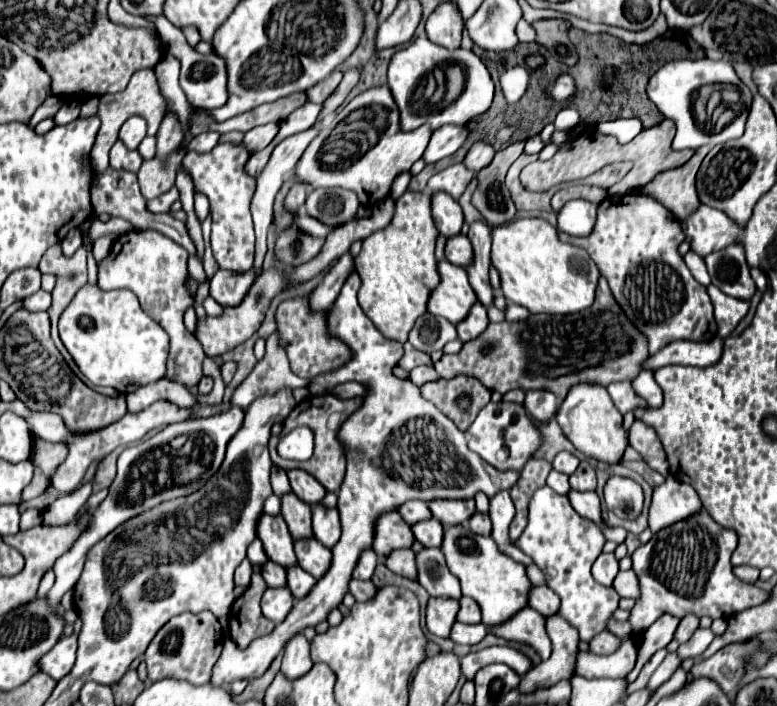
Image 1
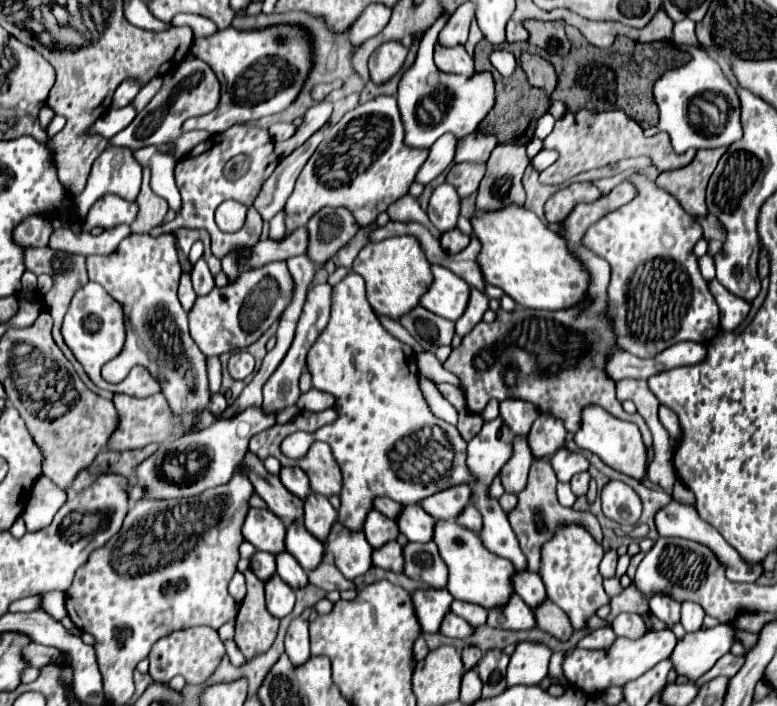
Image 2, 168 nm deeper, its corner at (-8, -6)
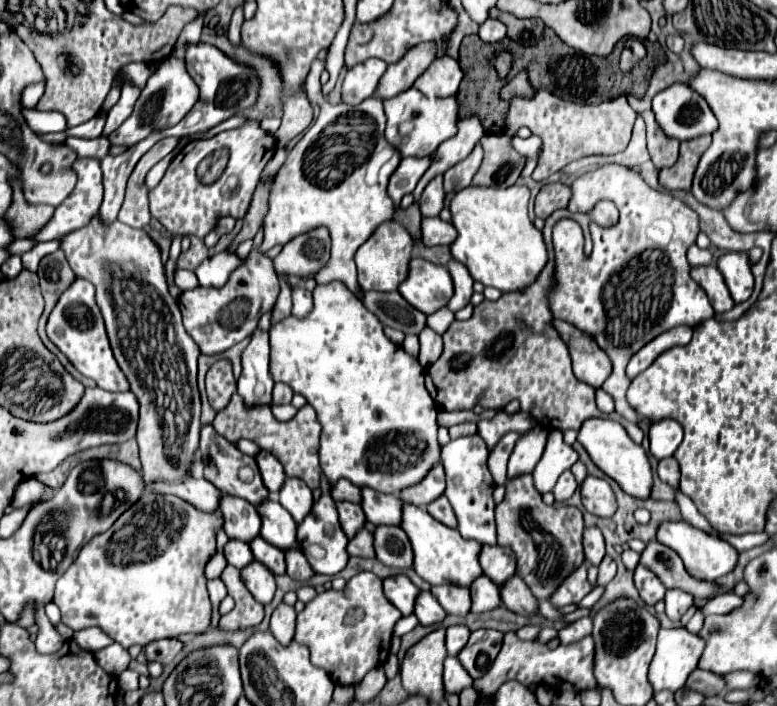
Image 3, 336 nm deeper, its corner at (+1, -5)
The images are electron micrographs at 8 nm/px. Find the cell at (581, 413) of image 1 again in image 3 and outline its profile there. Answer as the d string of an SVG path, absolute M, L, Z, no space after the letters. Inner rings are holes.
M587 419L583 423L583 427L579 429L579 437L577 441L587 449L589 457L593 459L593 463L613 481L619 483L619 487L637 499L647 499L651 495L651 487L653 487L653 473L651 473L651 465L647 459L647 453L643 451L641 445L633 443L631 437L627 435L627 431L611 419Z

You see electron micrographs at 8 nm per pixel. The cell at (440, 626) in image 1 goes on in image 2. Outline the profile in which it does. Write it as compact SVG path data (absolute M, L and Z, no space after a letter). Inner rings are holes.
M416 590L412 594L416 616L420 620L420 626L424 632L440 632L440 624L444 616L450 612L454 596L448 590Z

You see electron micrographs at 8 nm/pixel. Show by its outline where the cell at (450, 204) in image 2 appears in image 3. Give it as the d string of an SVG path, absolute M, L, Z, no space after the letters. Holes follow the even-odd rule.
M437 175L435 179L431 179L431 183L425 187L421 201L419 201L419 209L425 217L437 217L439 211L443 209L443 201L445 201L445 193L443 193L443 175Z

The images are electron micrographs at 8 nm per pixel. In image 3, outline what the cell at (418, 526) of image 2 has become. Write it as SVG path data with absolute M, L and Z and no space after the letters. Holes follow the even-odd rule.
M371 487L363 489L363 513L367 515L367 521L375 525L399 525L401 521L401 501L395 495L377 493Z

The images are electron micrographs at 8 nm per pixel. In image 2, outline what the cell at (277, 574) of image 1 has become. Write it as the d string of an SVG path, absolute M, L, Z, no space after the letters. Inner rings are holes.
M256 552L254 558L250 560L250 568L260 580L266 582L276 574L276 558L268 552Z

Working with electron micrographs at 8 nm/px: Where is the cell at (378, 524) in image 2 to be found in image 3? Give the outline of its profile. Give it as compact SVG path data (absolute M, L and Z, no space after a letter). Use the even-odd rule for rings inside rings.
M335 503L335 505L337 505L337 515L339 515L339 523L343 527L343 533L351 539L357 533L357 529L363 527L365 515L363 515L361 507L355 503Z

